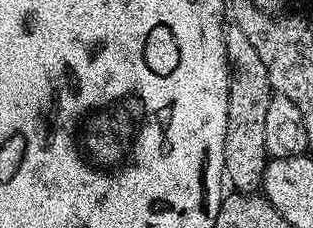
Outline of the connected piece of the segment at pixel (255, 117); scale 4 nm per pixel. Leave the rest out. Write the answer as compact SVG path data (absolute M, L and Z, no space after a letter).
M231 24L226 30L226 58L230 64L230 82L222 171L231 190L250 195L261 186L266 170L268 154L264 147L264 114L268 111L272 90L264 63L260 63L260 55L256 55L256 47L248 43L248 35L244 35L236 24Z

